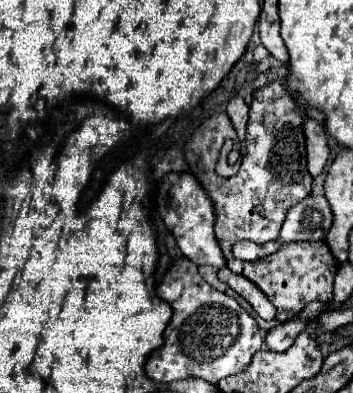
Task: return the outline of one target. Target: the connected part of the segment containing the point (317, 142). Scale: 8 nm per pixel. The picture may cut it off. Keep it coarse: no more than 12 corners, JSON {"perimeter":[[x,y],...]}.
{"perimeter":[[307,119],[307,169],[317,177],[329,145],[323,127]]}

